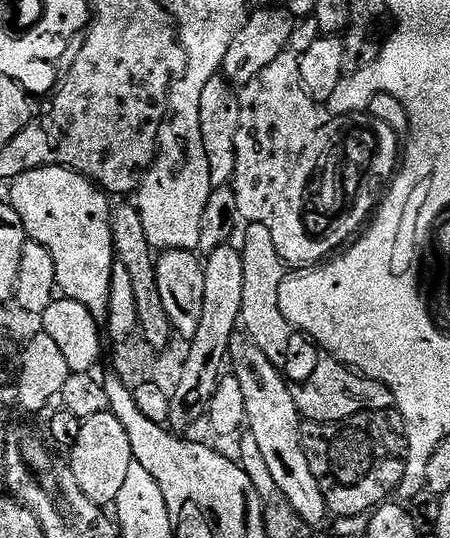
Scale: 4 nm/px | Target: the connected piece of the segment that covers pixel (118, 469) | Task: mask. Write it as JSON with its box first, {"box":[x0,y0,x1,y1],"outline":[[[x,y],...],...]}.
{"box":[70,410,134,505],"outline":[[[109,410],[81,420],[78,442],[74,442],[70,456],[72,456],[71,483],[76,484],[78,490],[82,490],[82,494],[91,504],[115,505],[126,473],[134,463],[130,450],[130,437],[126,434],[122,422],[118,422],[116,415]]]}

